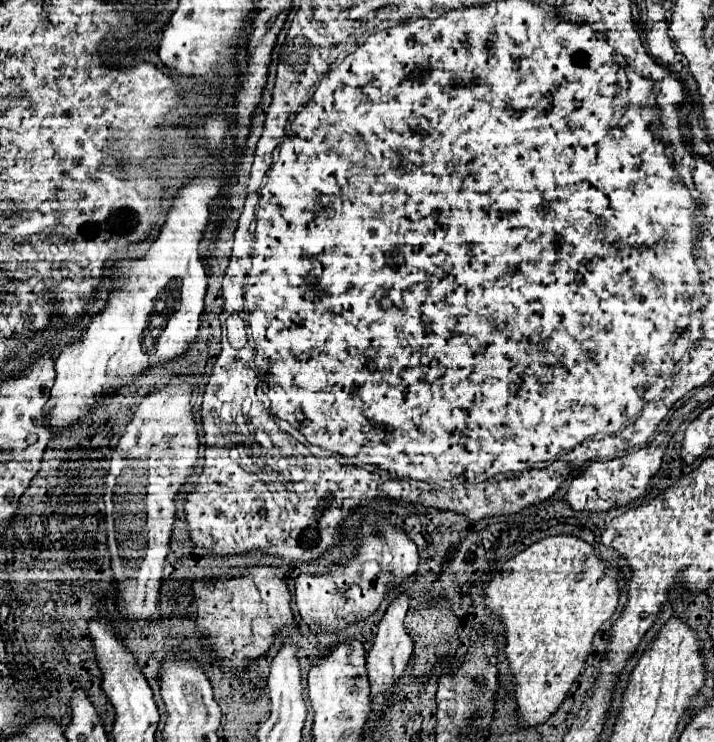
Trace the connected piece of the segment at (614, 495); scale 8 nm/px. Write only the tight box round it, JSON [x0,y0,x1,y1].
[566,449,664,511]

